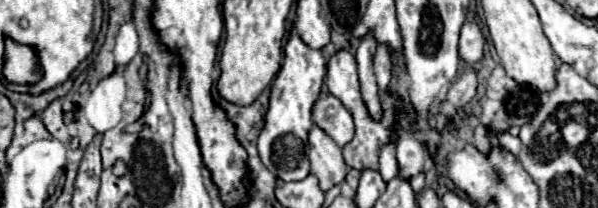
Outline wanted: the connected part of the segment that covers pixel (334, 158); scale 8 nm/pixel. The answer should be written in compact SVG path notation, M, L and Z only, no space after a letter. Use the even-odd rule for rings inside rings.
M313 127L309 135L309 161L311 161L311 173L319 179L323 191L329 191L333 185L345 181L347 165L343 161L341 149L319 127Z

